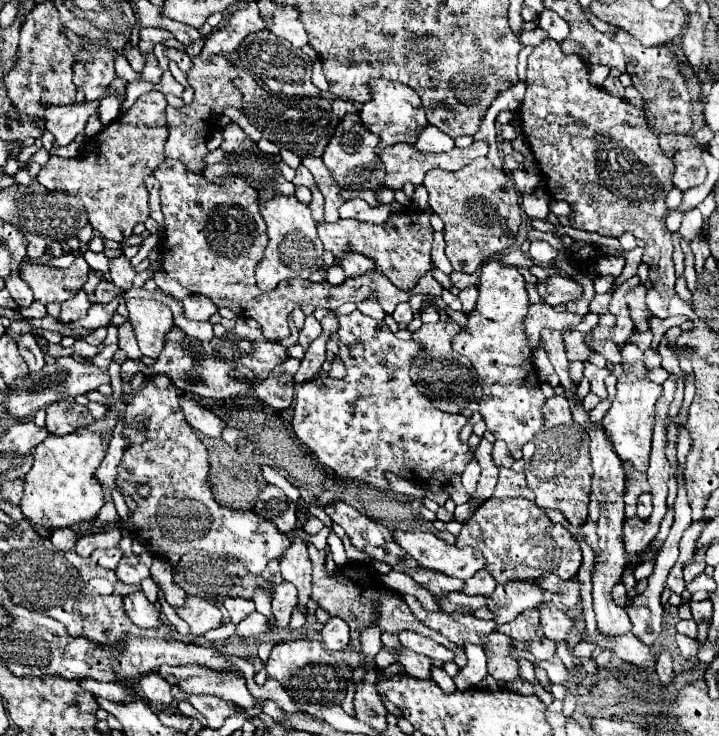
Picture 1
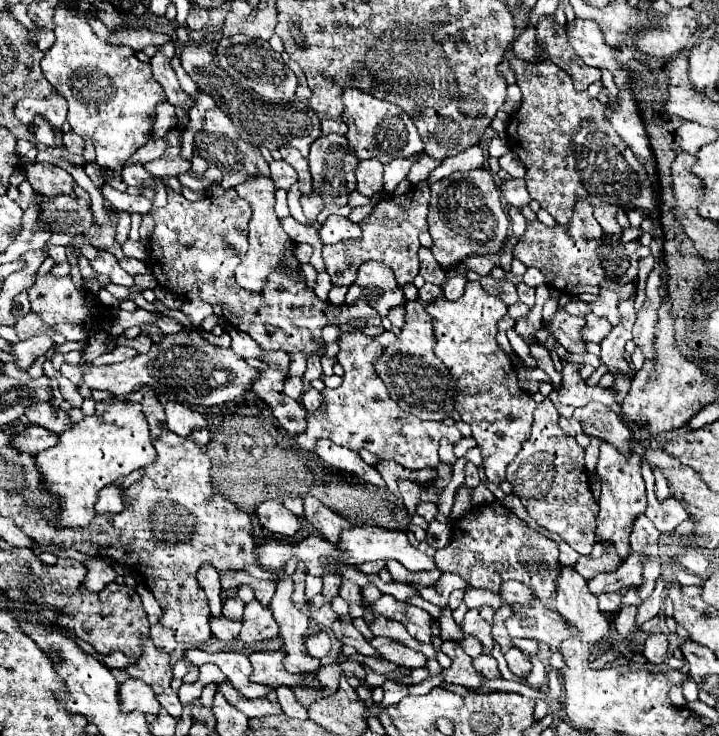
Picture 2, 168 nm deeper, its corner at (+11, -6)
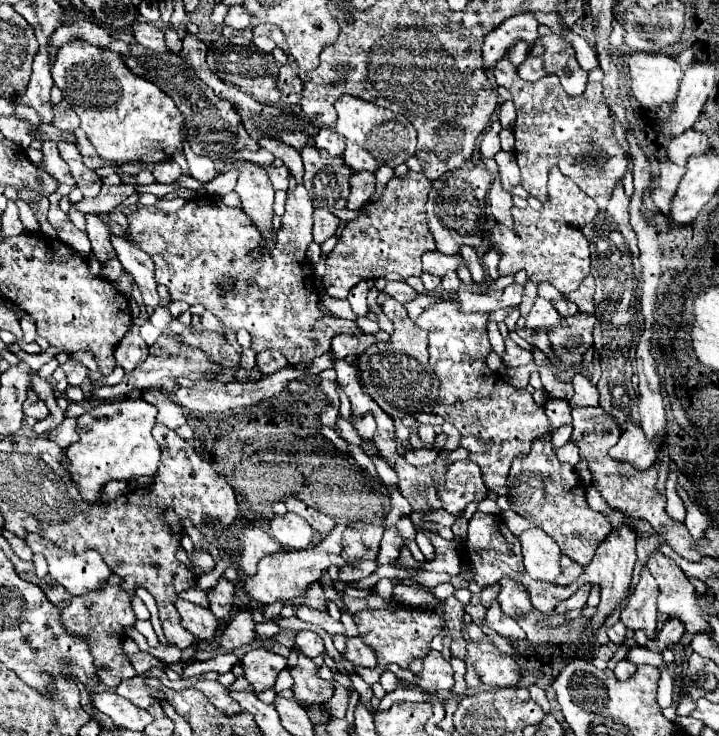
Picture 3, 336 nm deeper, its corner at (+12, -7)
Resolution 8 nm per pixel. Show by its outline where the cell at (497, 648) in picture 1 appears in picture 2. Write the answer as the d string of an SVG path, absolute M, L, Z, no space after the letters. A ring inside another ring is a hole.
M443 641L441 651L453 661L449 669L443 669L441 675L445 683L455 683L463 687L479 687L481 685L481 675L473 669L471 657L453 641Z

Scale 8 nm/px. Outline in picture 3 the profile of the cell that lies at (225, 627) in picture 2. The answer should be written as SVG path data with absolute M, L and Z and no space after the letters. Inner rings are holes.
M178 600L176 608L180 612L182 626L200 640L212 640L222 632L222 620L218 620L208 608L196 606L186 600Z

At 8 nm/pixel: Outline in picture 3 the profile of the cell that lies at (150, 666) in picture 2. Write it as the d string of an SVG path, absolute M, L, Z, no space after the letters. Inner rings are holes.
M136 674L134 678L122 680L120 686L118 686L118 694L124 696L124 698L128 698L128 700L132 700L140 708L148 708L154 702L166 700L166 694L162 690L152 690L146 684L146 680L148 680L146 674Z

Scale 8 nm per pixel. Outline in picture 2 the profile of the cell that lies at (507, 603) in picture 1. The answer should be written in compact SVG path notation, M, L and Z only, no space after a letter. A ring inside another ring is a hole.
M479 607L475 611L467 611L461 627L465 633L475 635L477 639L493 639L491 637L491 623L493 623L493 609Z

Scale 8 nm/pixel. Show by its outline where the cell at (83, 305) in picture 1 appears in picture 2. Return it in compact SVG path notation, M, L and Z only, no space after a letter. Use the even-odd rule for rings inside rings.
M49 331L45 335L39 335L39 337L31 337L27 341L21 341L17 345L13 345L11 355L15 355L15 365L21 371L27 371L33 365L35 359L39 359L41 355L45 355L49 351L49 347L53 345L51 335L53 335L53 331Z

